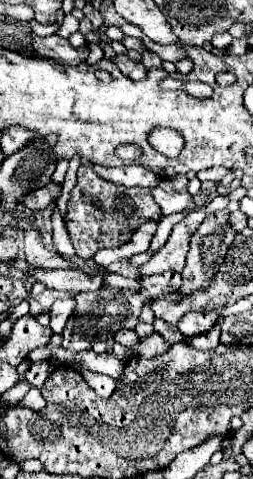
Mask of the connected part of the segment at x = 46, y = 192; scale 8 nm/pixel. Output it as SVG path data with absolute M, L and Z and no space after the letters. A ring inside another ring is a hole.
M51 182L51 184L47 184L47 186L39 188L39 190L33 190L33 192L25 194L21 202L23 202L27 208L31 208L31 210L43 210L43 208L47 208L53 200L57 200L59 194L61 194L61 186Z

